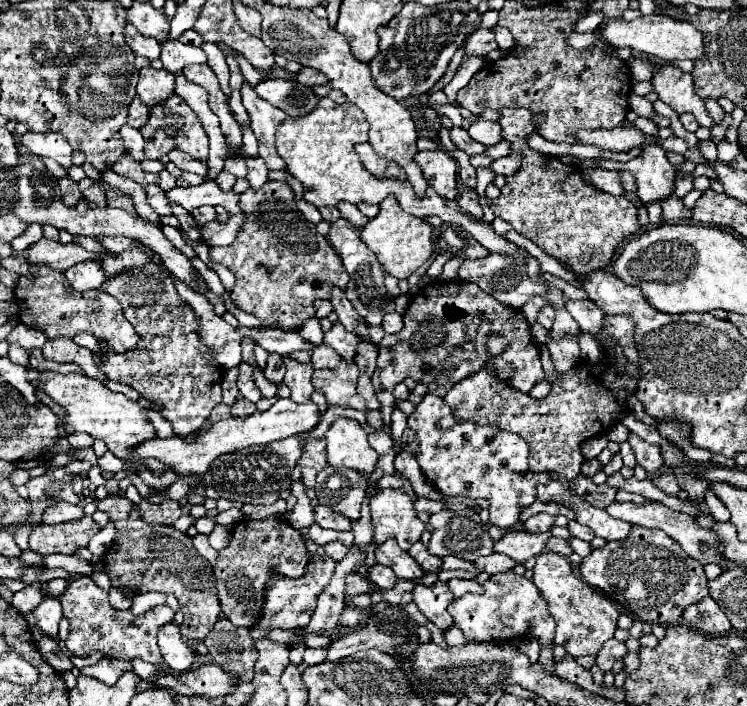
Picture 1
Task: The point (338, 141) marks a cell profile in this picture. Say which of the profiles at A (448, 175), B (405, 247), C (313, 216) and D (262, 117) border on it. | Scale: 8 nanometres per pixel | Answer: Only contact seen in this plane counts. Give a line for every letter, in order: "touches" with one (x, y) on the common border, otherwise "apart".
A: touches (437, 193)
B: touches (401, 207)
C: touches (309, 202)
D: touches (275, 143)

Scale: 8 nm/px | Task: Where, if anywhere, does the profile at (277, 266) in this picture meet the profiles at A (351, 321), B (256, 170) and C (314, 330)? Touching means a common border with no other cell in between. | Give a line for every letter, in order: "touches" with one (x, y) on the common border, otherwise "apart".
A: touches (332, 287)
B: touches (258, 188)
C: touches (304, 322)

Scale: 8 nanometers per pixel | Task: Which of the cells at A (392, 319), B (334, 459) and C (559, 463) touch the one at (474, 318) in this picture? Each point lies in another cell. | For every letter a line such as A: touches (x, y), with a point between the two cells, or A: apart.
A: touches (400, 330)
B: touches (372, 451)
C: touches (495, 374)

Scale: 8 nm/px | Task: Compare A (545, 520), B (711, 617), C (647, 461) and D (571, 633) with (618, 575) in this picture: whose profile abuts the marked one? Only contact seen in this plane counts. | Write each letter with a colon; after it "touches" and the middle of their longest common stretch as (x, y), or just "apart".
A: apart
B: touches (689, 605)
C: apart
D: touches (598, 590)

